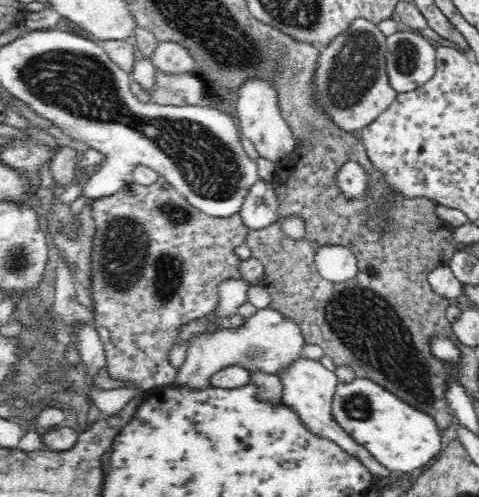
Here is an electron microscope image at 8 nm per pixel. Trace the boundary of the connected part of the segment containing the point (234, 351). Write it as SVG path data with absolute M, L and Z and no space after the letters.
M268 307L258 309L238 330L218 330L214 334L200 334L192 339L186 352L186 360L177 369L171 386L182 387L188 391L207 389L212 387L212 375L232 364L242 365L248 371L260 369L262 372L278 374L302 357L302 346L305 342L300 328L292 320Z

